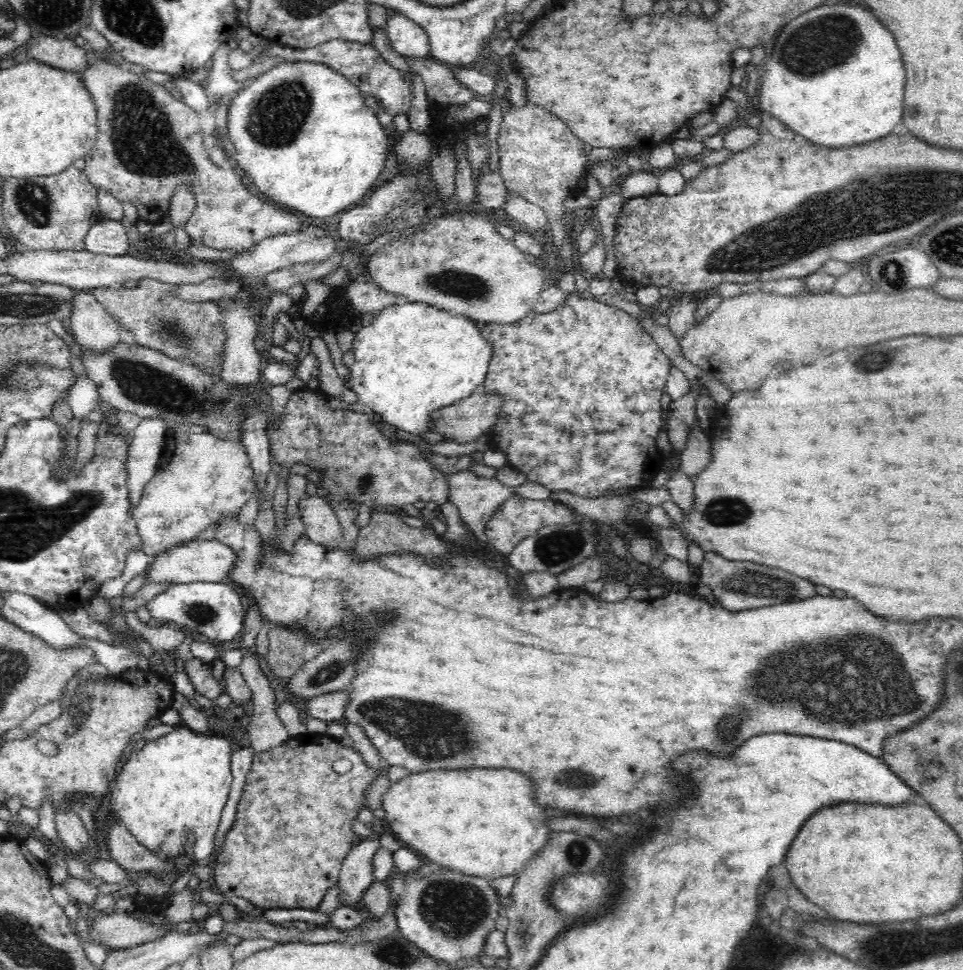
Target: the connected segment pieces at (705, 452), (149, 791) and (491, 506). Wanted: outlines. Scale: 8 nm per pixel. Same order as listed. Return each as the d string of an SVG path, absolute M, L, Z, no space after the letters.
M697 422L690 428L690 436L686 442L686 448L680 455L680 470L688 476L700 474L702 470L708 468L712 462L712 444L710 438L704 436L704 432Z
M179 726L158 740L148 741L142 750L130 756L122 772L113 781L107 806L120 818L140 844L159 856L161 856L159 846L162 846L162 842L170 832L192 832L194 844L188 848L192 854L192 860L206 860L214 852L216 830L234 780L231 768L232 754L228 740L197 734L188 727Z
M468 470L450 474L446 476L449 486L449 498L456 504L459 516L472 532L474 536L483 542L488 543L489 539L485 532L487 522L492 518L496 508L500 508L504 502L508 502L514 497L514 487L504 485L498 479L478 476Z

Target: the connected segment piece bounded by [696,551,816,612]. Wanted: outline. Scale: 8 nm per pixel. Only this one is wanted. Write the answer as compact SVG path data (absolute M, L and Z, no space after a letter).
M714 551L705 553L696 581L701 581L702 584L709 586L713 592L712 600L732 612L786 604L786 602L798 602L798 600L816 596L816 590L814 590L816 586L804 578L796 578L794 574L788 574L784 570L760 566L754 562L731 561Z

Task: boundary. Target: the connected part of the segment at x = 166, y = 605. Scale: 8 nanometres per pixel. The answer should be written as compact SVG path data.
M191 582L188 584L174 584L170 590L164 590L150 602L146 602L154 620L164 622L164 626L175 624L188 627L196 632L213 638L216 643L236 638L244 628L244 608L242 598L232 587L224 583Z

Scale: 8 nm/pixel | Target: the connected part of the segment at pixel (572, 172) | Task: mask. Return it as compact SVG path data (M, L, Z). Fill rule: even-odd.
M530 101L522 107L513 106L503 114L497 144L499 173L507 192L515 192L544 209L551 230L556 239L560 239L566 230L564 215L568 214L564 200L583 192L580 180L586 177L590 169L590 159L584 152L585 144L558 115Z

